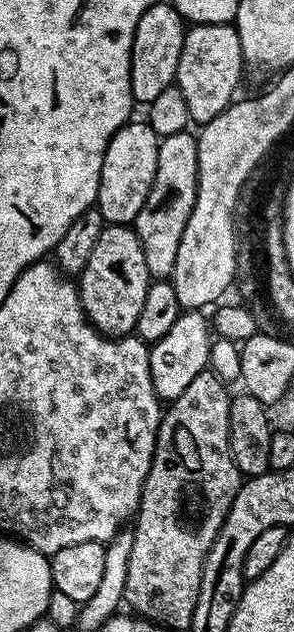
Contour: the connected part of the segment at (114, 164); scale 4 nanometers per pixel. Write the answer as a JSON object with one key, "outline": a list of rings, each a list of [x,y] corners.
{"outline":[[[131,120],[112,135],[108,151],[104,151],[104,163],[100,171],[100,187],[96,208],[107,223],[130,225],[140,215],[148,191],[152,191],[152,179],[156,179],[156,155],[159,138],[145,120]]]}

